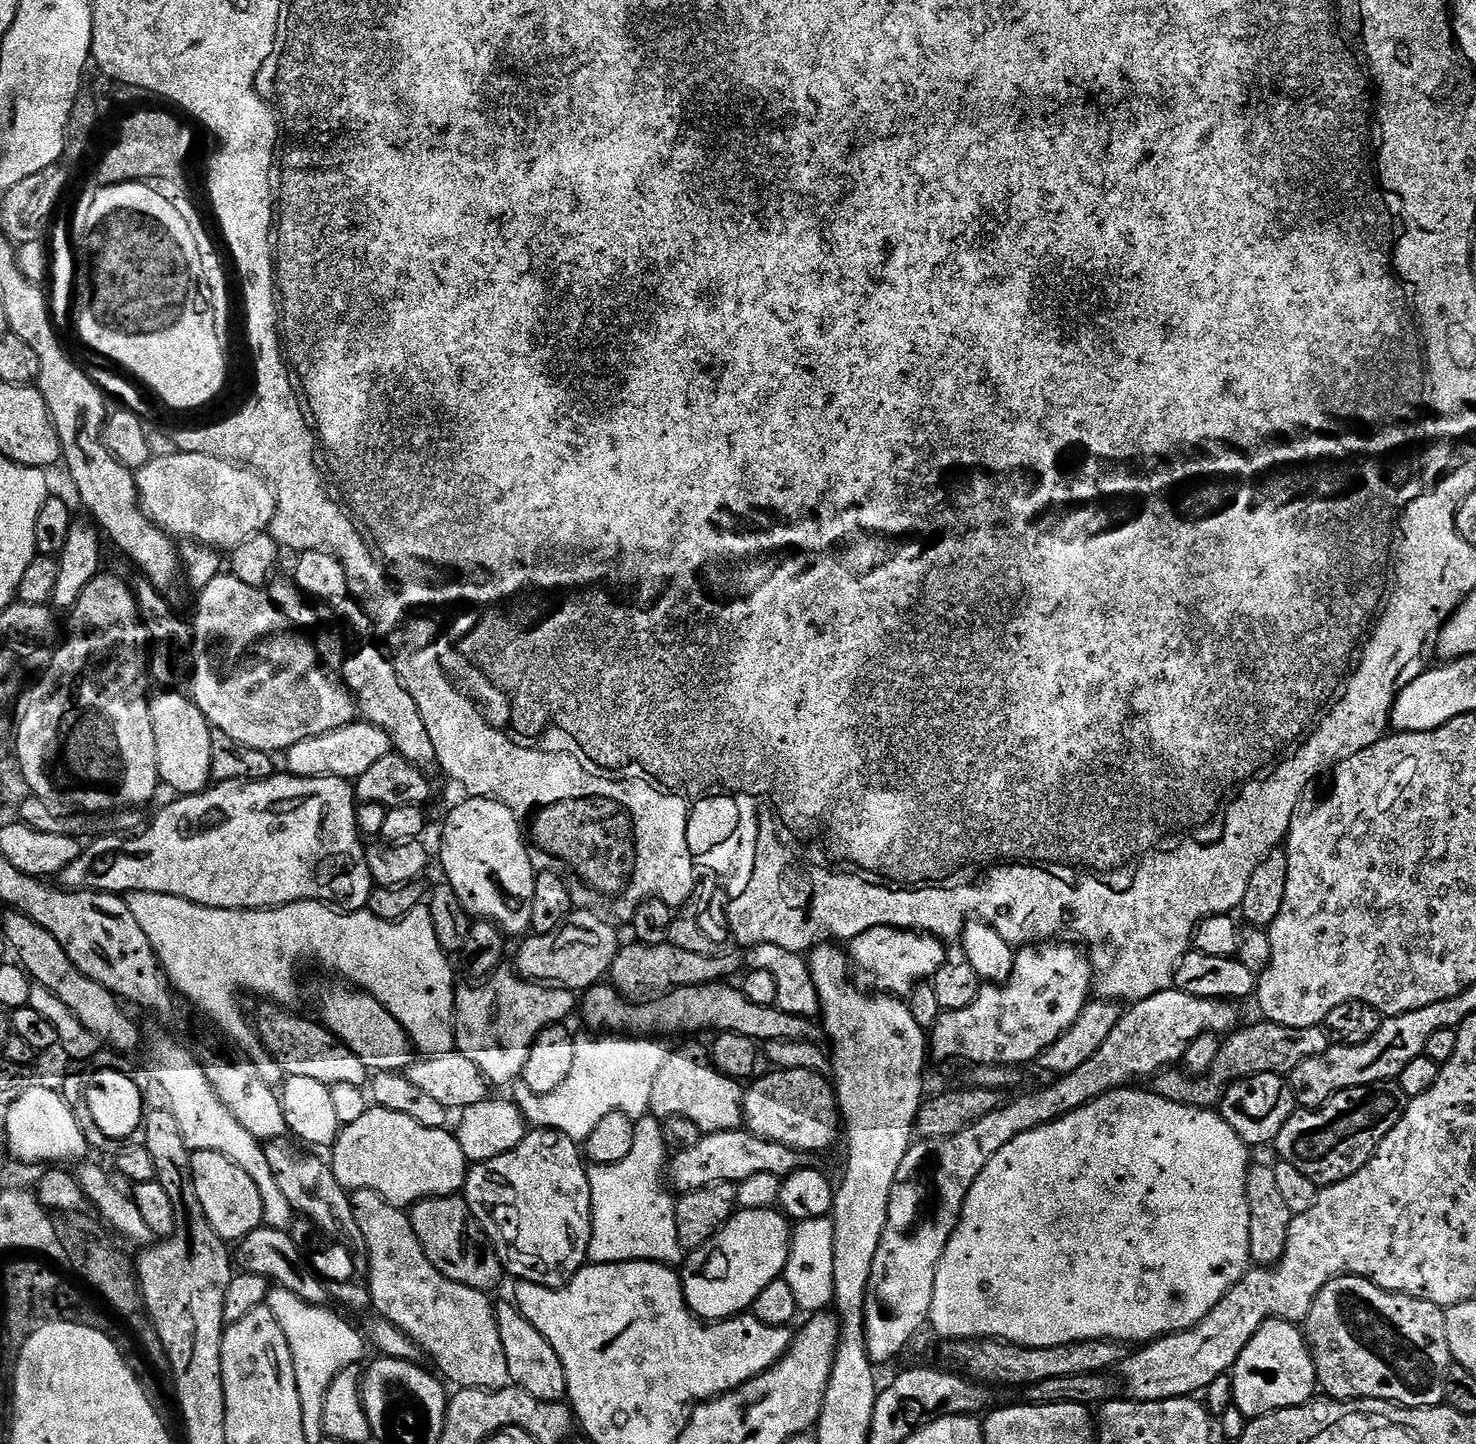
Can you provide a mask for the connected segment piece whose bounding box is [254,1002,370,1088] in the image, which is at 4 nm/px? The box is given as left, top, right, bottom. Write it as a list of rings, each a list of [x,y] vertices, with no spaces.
[[[271,1002],[261,1003],[260,1013],[254,1019],[254,1031],[263,1051],[280,1068],[285,1077],[314,1078],[326,1085],[358,1086],[364,1088],[370,1080],[370,1069],[343,1044],[333,1032],[315,1019],[303,1020],[292,1010],[285,1010]]]

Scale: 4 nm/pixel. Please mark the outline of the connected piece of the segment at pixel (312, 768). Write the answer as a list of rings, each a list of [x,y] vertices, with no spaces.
[[[353,722],[345,728],[330,730],[326,734],[306,738],[302,742],[290,746],[286,750],[286,757],[288,756],[287,771],[294,776],[339,776],[341,780],[354,782],[362,774],[366,774],[366,770],[370,770],[370,766],[374,766],[374,762],[386,758],[392,751],[392,737],[386,730],[367,722]]]

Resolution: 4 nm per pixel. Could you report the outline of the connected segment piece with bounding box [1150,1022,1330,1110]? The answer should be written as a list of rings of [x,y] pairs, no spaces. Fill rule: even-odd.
[[[1271,1022],[1259,1023],[1252,1024],[1249,1028],[1237,1027],[1231,1034],[1225,1035],[1218,1050],[1218,1058],[1214,1058],[1210,1070],[1203,1076],[1195,1077],[1184,1070],[1158,1072],[1151,1077],[1151,1091],[1170,1102],[1212,1110],[1219,1105],[1220,1099],[1224,1097],[1224,1091],[1236,1080],[1267,1072],[1290,1074],[1298,1065],[1306,1062],[1306,1058],[1314,1058],[1330,1046],[1328,1033],[1320,1026],[1287,1028]]]

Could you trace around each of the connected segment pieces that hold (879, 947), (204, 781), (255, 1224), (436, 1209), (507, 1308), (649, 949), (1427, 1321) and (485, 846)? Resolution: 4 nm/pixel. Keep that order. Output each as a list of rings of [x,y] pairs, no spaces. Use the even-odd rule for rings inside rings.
[[[879,924],[866,934],[855,936],[850,942],[850,960],[864,972],[869,972],[880,983],[879,991],[897,998],[909,995],[921,982],[931,981],[940,967],[949,959],[945,941],[922,932],[890,928]]]
[[[160,690],[149,699],[150,726],[154,726],[154,746],[158,750],[161,781],[180,796],[192,796],[213,783],[212,733],[208,719],[198,710],[191,695],[180,690]]]
[[[192,1152],[192,1177],[198,1202],[202,1202],[205,1218],[225,1242],[238,1242],[264,1224],[262,1194],[254,1186],[254,1178],[230,1158],[217,1152]]]
[[[459,1195],[437,1196],[431,1200],[420,1200],[410,1209],[414,1234],[424,1241],[424,1249],[428,1256],[434,1257],[436,1268],[446,1278],[467,1288],[485,1287],[484,1280],[492,1280],[496,1272],[501,1271],[500,1259],[488,1241],[488,1235],[480,1224],[468,1213],[468,1204]],[[452,1211],[460,1212],[455,1216]],[[440,1212],[448,1212],[444,1216],[445,1236],[440,1240],[440,1253],[436,1253],[436,1227],[440,1224]]]
[[[497,1303],[495,1309],[498,1333],[501,1334],[502,1347],[506,1352],[511,1383],[542,1402],[561,1403],[568,1395],[568,1383],[566,1370],[562,1370],[562,1358],[554,1354],[554,1346],[550,1346],[550,1342],[542,1338],[542,1334],[538,1334],[534,1326],[530,1326],[530,1322],[517,1310],[515,1303]]]
[[[631,942],[617,951],[612,970],[610,973],[610,983],[617,992],[626,1000],[640,1002],[645,999],[644,988],[649,988],[652,994],[663,994],[671,992],[673,988],[697,988],[700,984],[714,984],[723,981],[724,976],[732,976],[740,968],[740,960],[736,956],[720,956],[713,954],[693,954],[690,950],[678,950],[678,946],[670,943],[660,945],[646,945],[639,942]]]
[[[1335,1276],[1314,1298],[1302,1331],[1316,1367],[1316,1378],[1334,1400],[1389,1400],[1401,1408],[1438,1408],[1444,1404],[1446,1370],[1454,1363],[1446,1339],[1444,1309],[1434,1302],[1382,1290],[1364,1276]]]
[[[487,796],[464,798],[444,820],[444,845],[440,848],[440,864],[444,867],[443,879],[454,890],[454,894],[458,894],[458,902],[462,902],[469,917],[489,920],[490,923],[499,926],[508,938],[523,937],[531,929],[535,882],[538,875],[537,869],[532,869],[529,845],[526,843],[525,833],[524,836],[520,833],[519,823],[521,824],[521,821],[516,813],[511,812],[501,800],[490,800]]]

